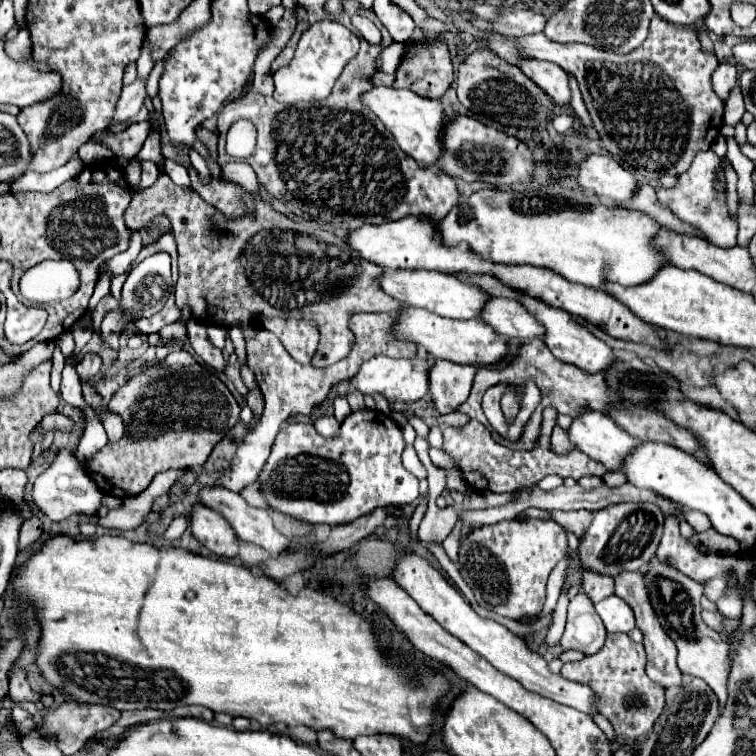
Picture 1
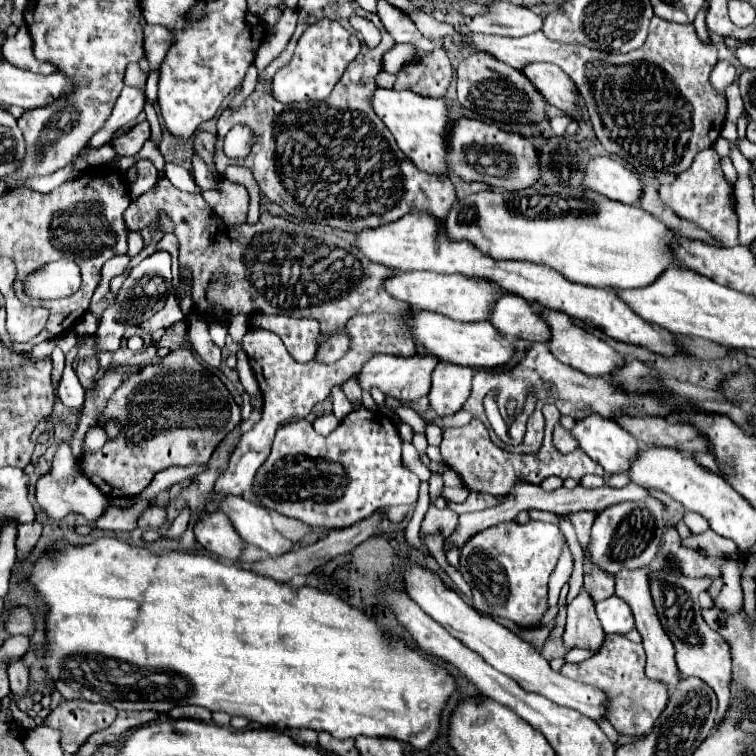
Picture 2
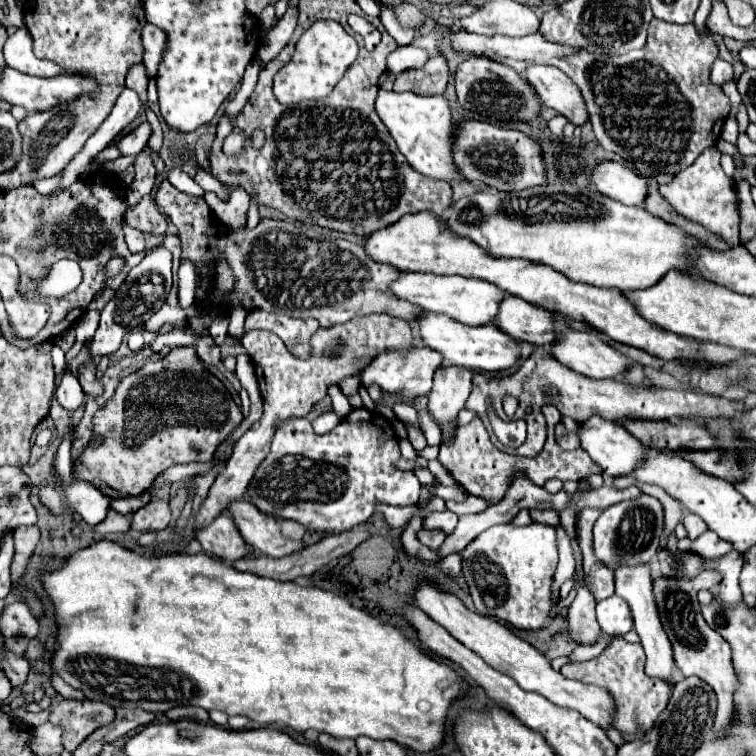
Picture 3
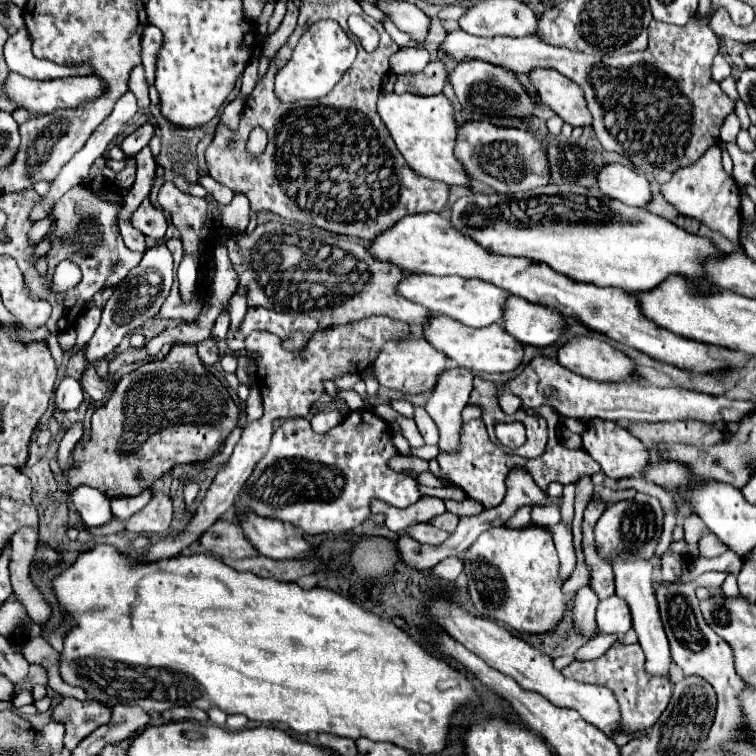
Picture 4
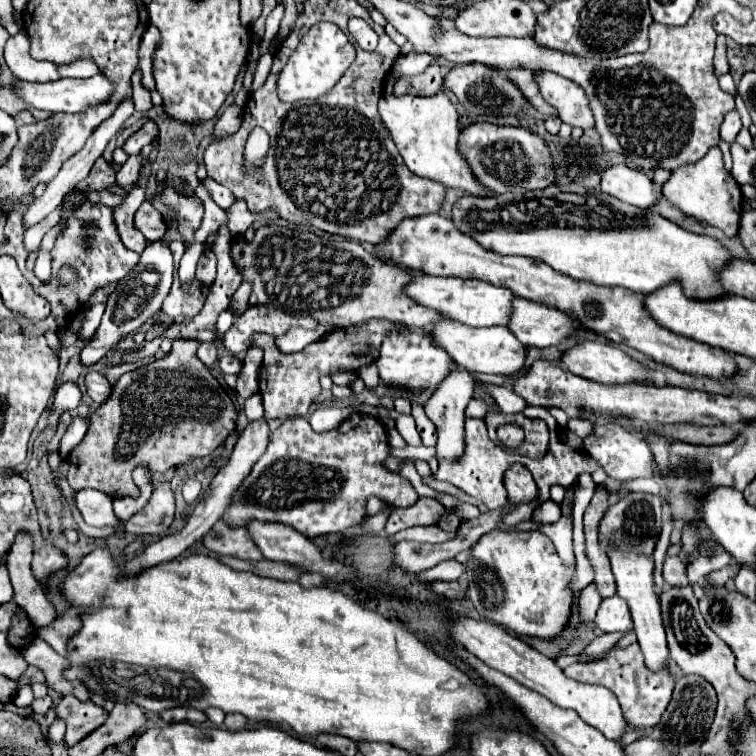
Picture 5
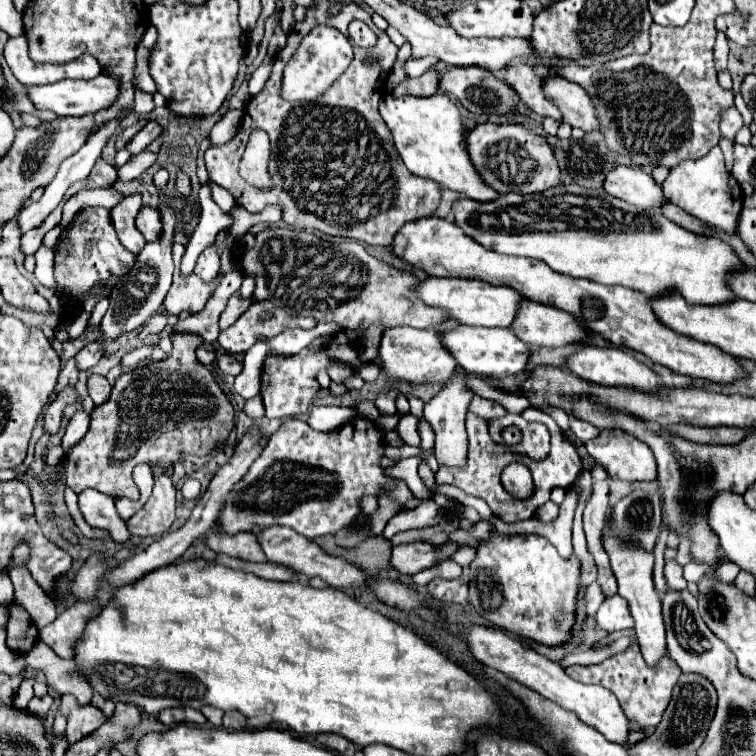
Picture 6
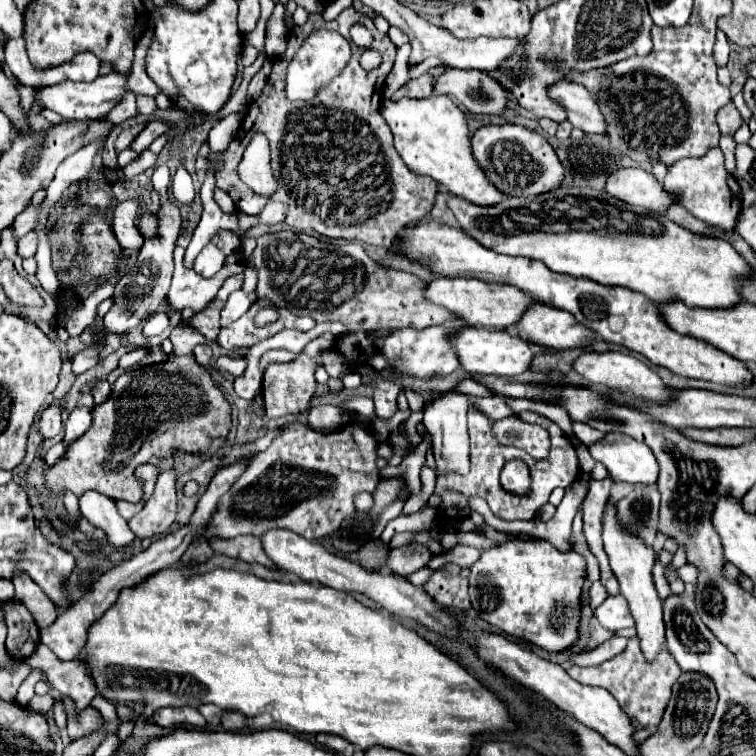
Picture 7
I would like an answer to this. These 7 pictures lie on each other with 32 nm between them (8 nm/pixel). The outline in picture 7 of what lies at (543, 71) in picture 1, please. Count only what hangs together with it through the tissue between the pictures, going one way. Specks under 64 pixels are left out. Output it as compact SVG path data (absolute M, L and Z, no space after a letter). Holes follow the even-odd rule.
M564 78L548 86L548 96L564 108L566 120L574 128L580 128L586 134L604 134L604 118L598 110L596 100L584 86Z

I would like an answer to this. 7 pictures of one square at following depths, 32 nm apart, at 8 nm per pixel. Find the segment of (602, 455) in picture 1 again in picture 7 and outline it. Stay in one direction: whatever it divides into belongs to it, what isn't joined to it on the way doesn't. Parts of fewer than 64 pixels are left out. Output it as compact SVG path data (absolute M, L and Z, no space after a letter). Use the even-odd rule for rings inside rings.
M604 434L602 440L588 446L590 456L608 468L612 480L630 484L656 484L658 464L652 450L620 434Z

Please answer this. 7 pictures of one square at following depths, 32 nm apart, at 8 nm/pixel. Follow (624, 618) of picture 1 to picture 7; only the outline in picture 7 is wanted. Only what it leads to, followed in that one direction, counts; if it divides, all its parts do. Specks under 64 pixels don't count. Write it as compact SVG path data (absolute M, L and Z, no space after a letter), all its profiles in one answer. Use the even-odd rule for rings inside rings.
M608 596L596 610L598 622L610 630L622 630L632 626L632 614L628 612L628 602L622 596Z

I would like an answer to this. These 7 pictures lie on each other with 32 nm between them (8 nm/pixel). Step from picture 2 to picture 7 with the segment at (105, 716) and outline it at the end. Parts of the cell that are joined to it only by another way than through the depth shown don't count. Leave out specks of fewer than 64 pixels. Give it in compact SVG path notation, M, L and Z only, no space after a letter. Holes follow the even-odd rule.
M66 704L66 716L68 716L68 736L72 740L84 738L84 736L92 734L94 730L102 728L102 724L104 724L104 718L92 706L88 706L80 712L74 712L74 706Z

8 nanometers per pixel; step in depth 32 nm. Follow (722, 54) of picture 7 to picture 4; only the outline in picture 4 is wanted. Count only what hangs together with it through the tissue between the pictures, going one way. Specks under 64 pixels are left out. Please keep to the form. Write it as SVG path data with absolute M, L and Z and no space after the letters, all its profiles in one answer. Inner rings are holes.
M718 52L718 56L714 58L714 66L712 66L712 78L716 82L722 82L724 78L728 78L732 74L732 66L724 60L722 52Z

